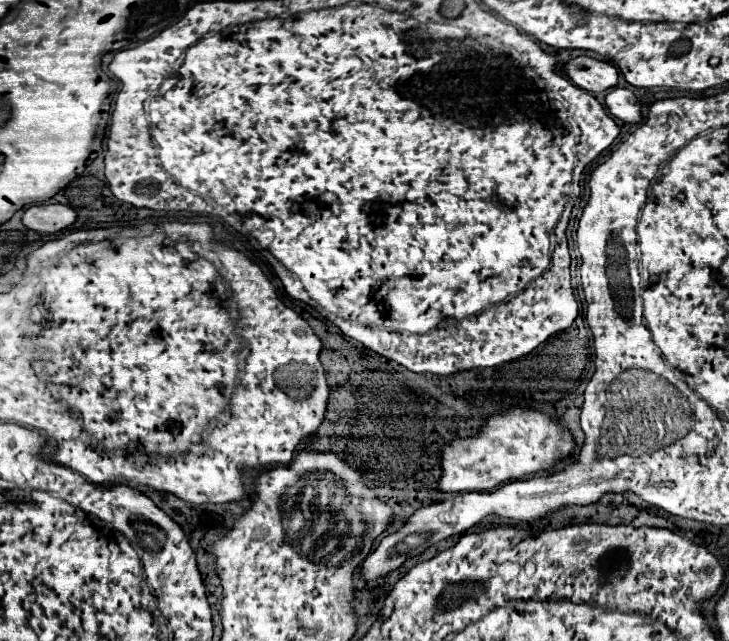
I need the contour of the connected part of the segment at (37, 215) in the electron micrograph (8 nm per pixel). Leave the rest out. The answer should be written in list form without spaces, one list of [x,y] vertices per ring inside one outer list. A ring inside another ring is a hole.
[[[40,202],[24,208],[22,224],[30,230],[44,232],[44,234],[56,234],[64,228],[70,228],[76,220],[76,212],[66,204],[50,204]]]

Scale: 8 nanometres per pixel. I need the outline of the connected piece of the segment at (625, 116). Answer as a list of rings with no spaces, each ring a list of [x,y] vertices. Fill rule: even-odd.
[[[614,86],[612,90],[608,90],[606,92],[606,106],[612,116],[616,116],[624,122],[638,124],[642,120],[640,118],[640,102],[636,100],[632,90],[628,90],[628,88]]]

